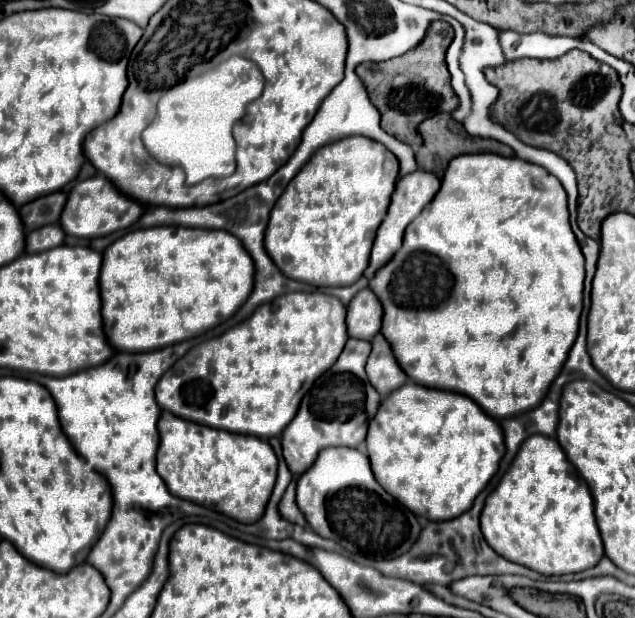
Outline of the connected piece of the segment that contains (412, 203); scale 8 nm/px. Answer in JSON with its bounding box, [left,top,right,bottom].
[364,170,438,280]

